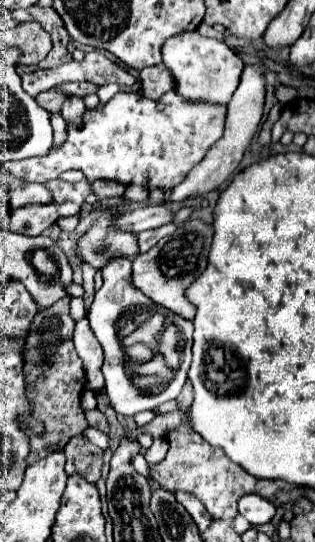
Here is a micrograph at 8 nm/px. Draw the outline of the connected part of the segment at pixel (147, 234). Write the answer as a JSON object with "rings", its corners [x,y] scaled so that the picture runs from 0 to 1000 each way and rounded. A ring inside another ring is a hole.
{"rings":[[[530,413],[502,423],[463,424],[435,432],[438,454],[448,467],[460,467],[479,459],[502,441],[514,441],[533,434],[549,434],[565,419],[552,413]]]}

